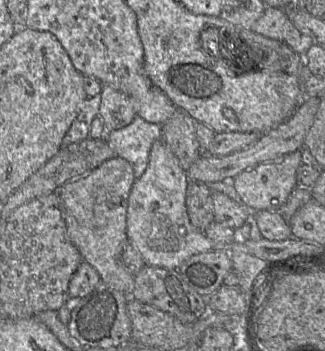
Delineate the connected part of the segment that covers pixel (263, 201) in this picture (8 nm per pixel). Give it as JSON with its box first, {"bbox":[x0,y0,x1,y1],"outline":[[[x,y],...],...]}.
{"bbox":[233,149,302,212],"outline":[[[299,149],[286,154],[282,158],[259,164],[237,175],[233,179],[233,185],[242,199],[242,205],[251,212],[278,212],[297,187],[296,174],[301,164],[302,153],[301,149]]]}

